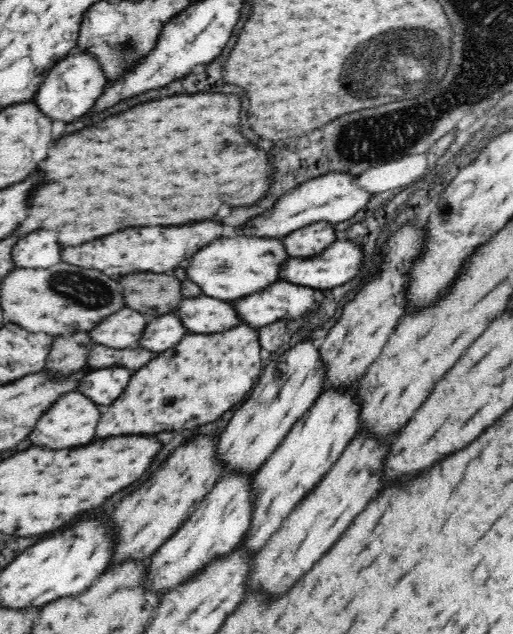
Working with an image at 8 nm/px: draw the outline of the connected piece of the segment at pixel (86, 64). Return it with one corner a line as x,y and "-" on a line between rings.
80,51
67,54
46,74
33,101
45,116
63,122
73,122
87,114
95,106
95,100
101,96
107,82
99,61
92,54

